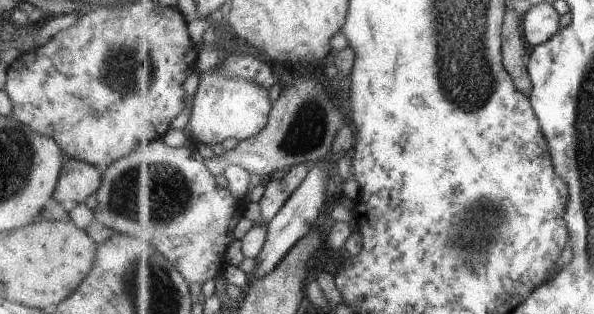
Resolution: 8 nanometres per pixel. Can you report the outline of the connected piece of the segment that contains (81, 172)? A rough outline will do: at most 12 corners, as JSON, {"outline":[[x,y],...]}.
{"outline":[[65,158],[51,198],[82,203],[101,175]]}

